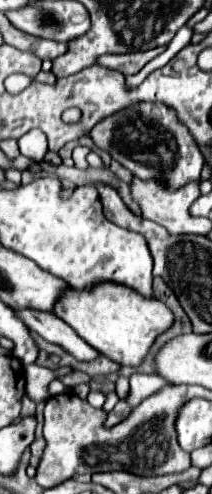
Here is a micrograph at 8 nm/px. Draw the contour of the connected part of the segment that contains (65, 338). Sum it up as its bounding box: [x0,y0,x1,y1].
[17,312,101,362]

